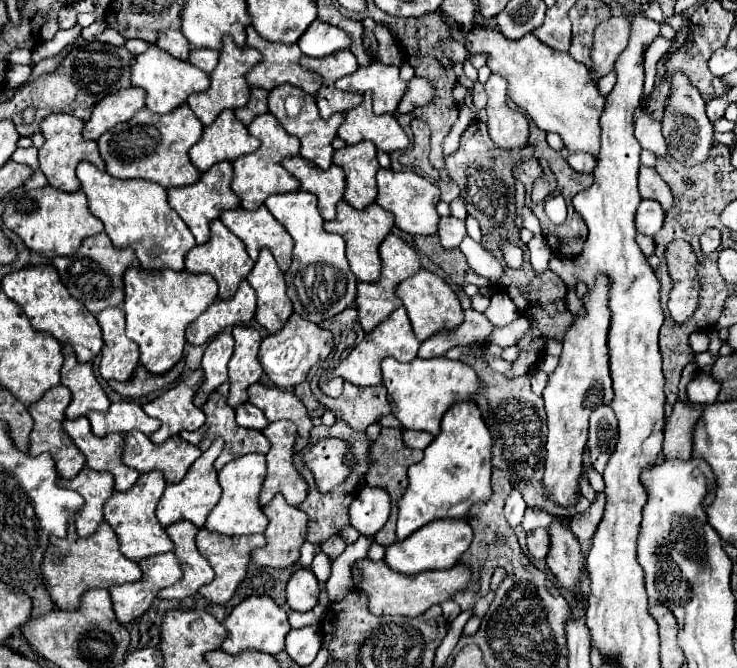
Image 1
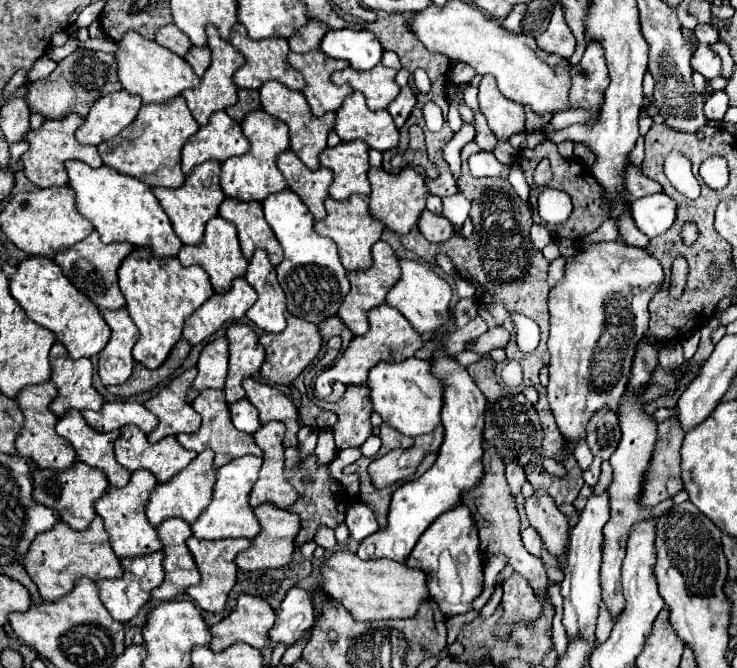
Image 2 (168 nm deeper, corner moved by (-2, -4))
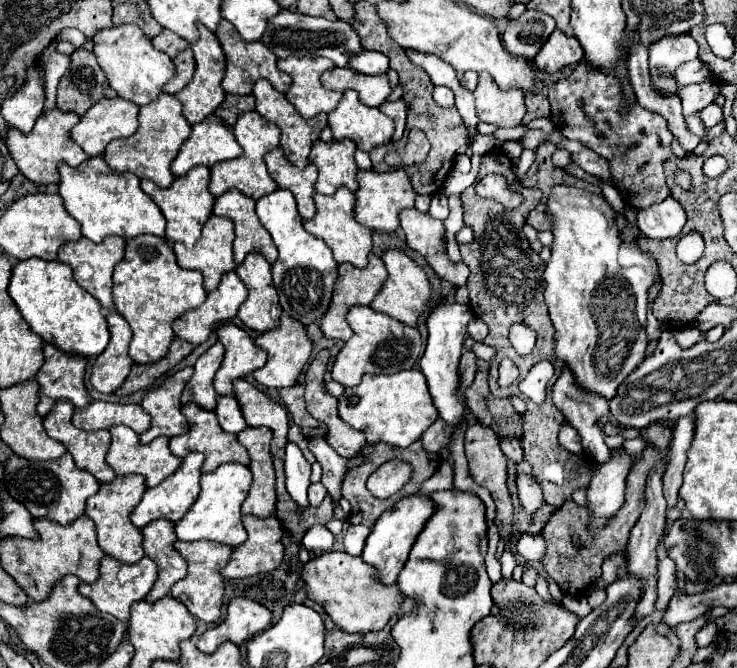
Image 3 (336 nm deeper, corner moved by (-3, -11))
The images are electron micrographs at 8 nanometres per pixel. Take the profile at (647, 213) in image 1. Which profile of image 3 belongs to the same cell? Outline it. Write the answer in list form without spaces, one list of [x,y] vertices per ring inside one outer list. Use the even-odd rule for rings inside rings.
[[[668,196],[662,204],[652,204],[650,208],[642,208],[638,212],[638,228],[650,240],[666,240],[676,238],[686,224],[684,208]]]

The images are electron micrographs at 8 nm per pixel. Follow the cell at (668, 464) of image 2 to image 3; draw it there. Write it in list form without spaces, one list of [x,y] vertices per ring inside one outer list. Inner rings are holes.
[[[650,444],[648,448],[644,448],[642,458],[632,466],[628,478],[626,478],[626,502],[624,508],[620,508],[614,516],[614,520],[610,520],[610,524],[604,528],[604,532],[598,534],[598,540],[590,540],[590,534],[586,532],[586,516],[588,512],[582,506],[576,506],[572,500],[566,500],[566,504],[562,508],[558,508],[552,518],[546,522],[544,530],[540,532],[542,538],[546,540],[546,554],[542,558],[546,572],[556,580],[556,584],[562,588],[562,592],[566,594],[580,594],[584,592],[602,572],[602,560],[608,554],[620,552],[626,548],[626,540],[628,540],[628,532],[630,528],[636,524],[636,520],[640,518],[644,504],[646,504],[646,476],[656,468],[656,464],[662,460],[662,454]],[[572,536],[578,536],[580,546],[576,546],[572,542]]]

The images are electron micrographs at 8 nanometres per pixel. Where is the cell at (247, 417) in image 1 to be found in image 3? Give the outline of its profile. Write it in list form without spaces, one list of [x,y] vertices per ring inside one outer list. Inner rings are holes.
[[[220,396],[218,398],[218,406],[216,406],[216,414],[218,414],[218,422],[226,432],[242,432],[246,430],[246,420],[242,416],[240,404],[234,396]]]

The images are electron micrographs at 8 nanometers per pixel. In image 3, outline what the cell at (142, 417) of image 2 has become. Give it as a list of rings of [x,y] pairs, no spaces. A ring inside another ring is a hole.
[[[92,402],[90,408],[76,410],[72,424],[76,428],[96,432],[108,430],[116,424],[132,428],[136,434],[142,434],[150,428],[150,414],[144,412],[140,404],[110,404],[110,402]]]

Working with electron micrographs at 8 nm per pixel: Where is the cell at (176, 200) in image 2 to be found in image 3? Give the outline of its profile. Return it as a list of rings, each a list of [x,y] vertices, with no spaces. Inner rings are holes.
[[[208,166],[192,168],[184,178],[176,178],[174,184],[166,190],[158,188],[150,180],[142,180],[142,184],[140,184],[142,190],[158,204],[158,208],[162,210],[162,214],[166,218],[166,238],[170,242],[182,242],[186,248],[192,248],[196,244],[196,240],[200,238],[202,226],[212,216],[214,202],[216,202],[216,198],[208,190],[208,184],[210,184],[210,168]]]

